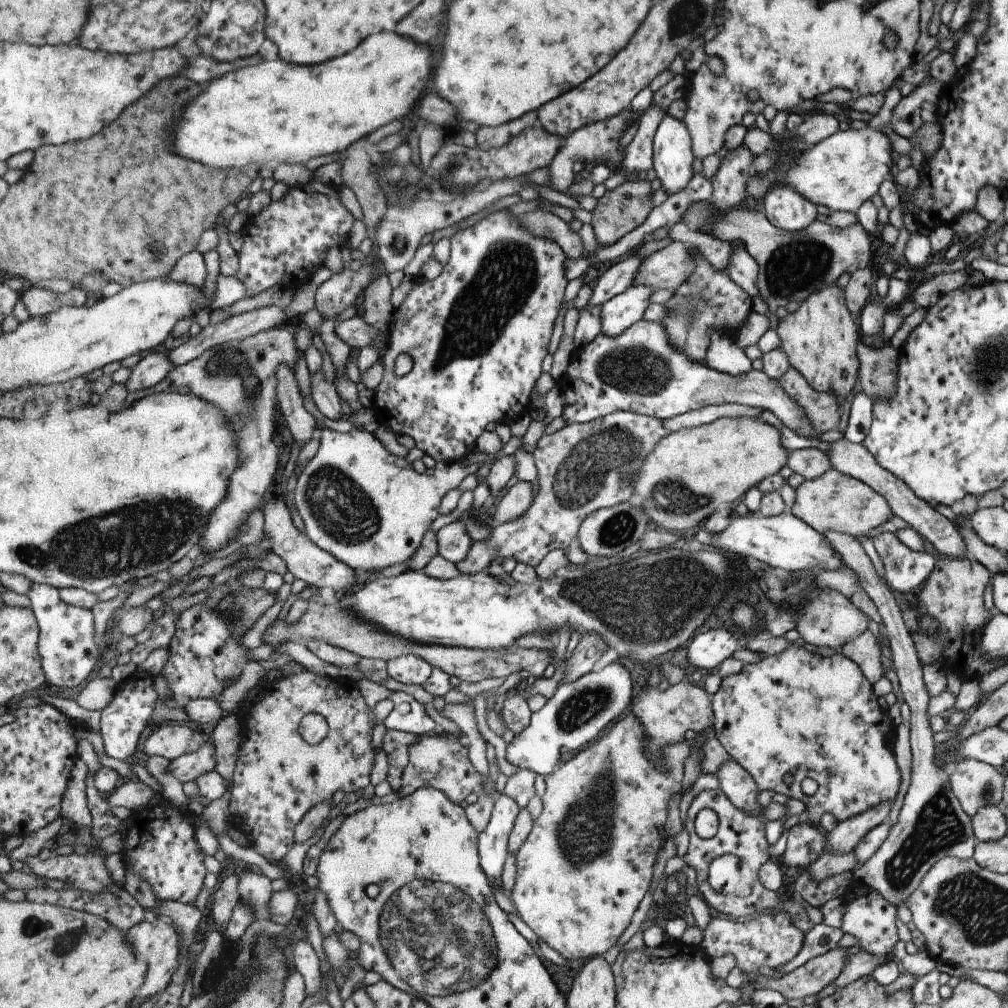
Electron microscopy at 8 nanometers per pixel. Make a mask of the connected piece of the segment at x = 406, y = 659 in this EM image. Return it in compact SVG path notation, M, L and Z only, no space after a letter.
M407 654L407 656L401 656L397 660L387 662L387 672L399 684L421 686L431 678L433 666L417 654Z

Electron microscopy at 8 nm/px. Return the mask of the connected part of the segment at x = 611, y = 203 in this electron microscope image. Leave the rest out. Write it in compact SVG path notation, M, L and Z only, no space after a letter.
M627 178L623 184L619 184L613 190L607 190L599 200L597 200L597 208L591 212L591 226L593 226L593 234L597 238L597 246L613 246L617 240L621 240L627 232L631 232L633 228L641 226L649 212L653 210L651 206L651 186L645 178Z

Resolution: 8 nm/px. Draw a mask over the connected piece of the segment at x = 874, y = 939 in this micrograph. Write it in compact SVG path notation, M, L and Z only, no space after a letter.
M855 884L851 886L849 890L845 890L845 894L851 894L853 900L845 900L843 906L845 906L845 912L843 912L843 918L841 918L841 932L843 934L849 934L853 938L857 938L857 946L867 952L867 954L873 954L881 964L887 964L893 958L893 946L899 942L897 940L897 928L895 928L895 906L885 902L877 892L871 892L869 888L861 886L861 884Z

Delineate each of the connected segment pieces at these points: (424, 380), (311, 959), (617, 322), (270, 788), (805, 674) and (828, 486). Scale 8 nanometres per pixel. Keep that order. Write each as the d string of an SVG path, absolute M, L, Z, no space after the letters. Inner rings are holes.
M507 208L487 216L485 220L481 220L479 224L475 224L467 230L459 230L451 238L451 258L449 258L447 266L443 268L443 272L439 274L439 278L435 278L433 282L429 282L429 280L427 282L423 282L423 280L415 282L413 290L409 292L409 296L405 298L405 302L397 310L397 320L395 320L391 332L389 332L389 352L381 360L385 364L385 376L383 376L379 388L375 390L373 406L371 406L371 410L375 412L381 426L387 426L397 436L399 434L411 436L415 440L417 448L423 450L425 454L429 454L431 458L435 458L437 462L441 462L441 460L463 462L471 452L475 452L475 446L477 446L479 438L483 436L487 424L491 424L491 422L513 424L515 420L519 420L527 412L531 412L533 410L535 384L537 384L539 376L543 374L543 360L549 354L549 342L553 338L553 324L555 324L553 320L557 316L557 310L559 310L559 304L561 304L561 298L563 298L563 288L567 286L563 264L565 264L565 254L563 254L561 246L555 240L535 236L529 228L523 226L523 222L519 222L519 216L513 216ZM401 352L405 352L413 358L413 370L407 376L395 374L395 358Z
M299 940L291 950L291 962L295 966L295 972L303 974L305 978L305 994L307 998L315 996L323 988L323 974L321 974L321 960L311 944L311 940Z
M631 286L625 292L617 294L615 298L607 300L601 306L601 322L603 330L601 334L607 336L619 336L623 330L639 322L647 308L651 306L651 296L655 290L651 286Z
M305 672L299 676L277 680L261 692L265 692L265 696L257 698L257 702L253 702L245 716L245 732L231 788L231 818L235 820L235 828L241 828L243 834L251 838L253 848L261 852L263 858L281 864L283 856L297 844L297 826L305 822L305 818L313 808L317 808L317 804L333 800L333 794L339 790L345 794L353 794L357 790L365 790L371 784L371 772L375 766L375 756L379 752L373 752L375 714L367 706L361 688L349 678L327 678ZM307 714L323 714L327 718L331 730L321 744L311 746L301 736L299 724Z
M791 644L787 650L783 650L781 654L773 654L773 656L765 656L761 662L757 664L743 664L743 668L733 674L733 676L727 676L721 680L719 684L719 690L711 696L711 714L713 714L713 734L715 738L719 740L719 744L727 750L727 754L731 756L733 762L737 762L755 782L755 788L757 792L761 790L769 790L769 792L777 792L777 794L783 794L791 800L799 800L805 804L805 814L803 814L803 820L807 820L811 826L815 826L821 834L823 828L819 826L819 820L823 814L833 814L835 822L845 822L857 814L861 814L863 810L869 810L873 806L879 806L881 802L893 802L895 796L897 796L897 788L901 784L901 778L899 778L899 768L895 764L895 756L893 756L893 736L895 736L895 724L891 722L889 718L889 712L885 712L879 704L877 704L877 698L873 694L873 686L869 684L869 680L863 676L863 672L859 670L859 666L845 658L843 654L833 654L833 656L819 656L819 654L811 654L807 650L801 650L799 646ZM789 774L791 776L791 782L785 784L783 776ZM805 778L811 778L815 784L817 784L817 792L813 796L805 796L801 790L799 790L799 784L801 780Z
M827 470L815 480L805 480L795 490L795 506L789 510L793 516L813 526L817 532L843 532L855 538L869 534L871 530L887 524L895 514L891 512L885 498L881 498L875 490L871 490L865 482L845 476L839 470Z

